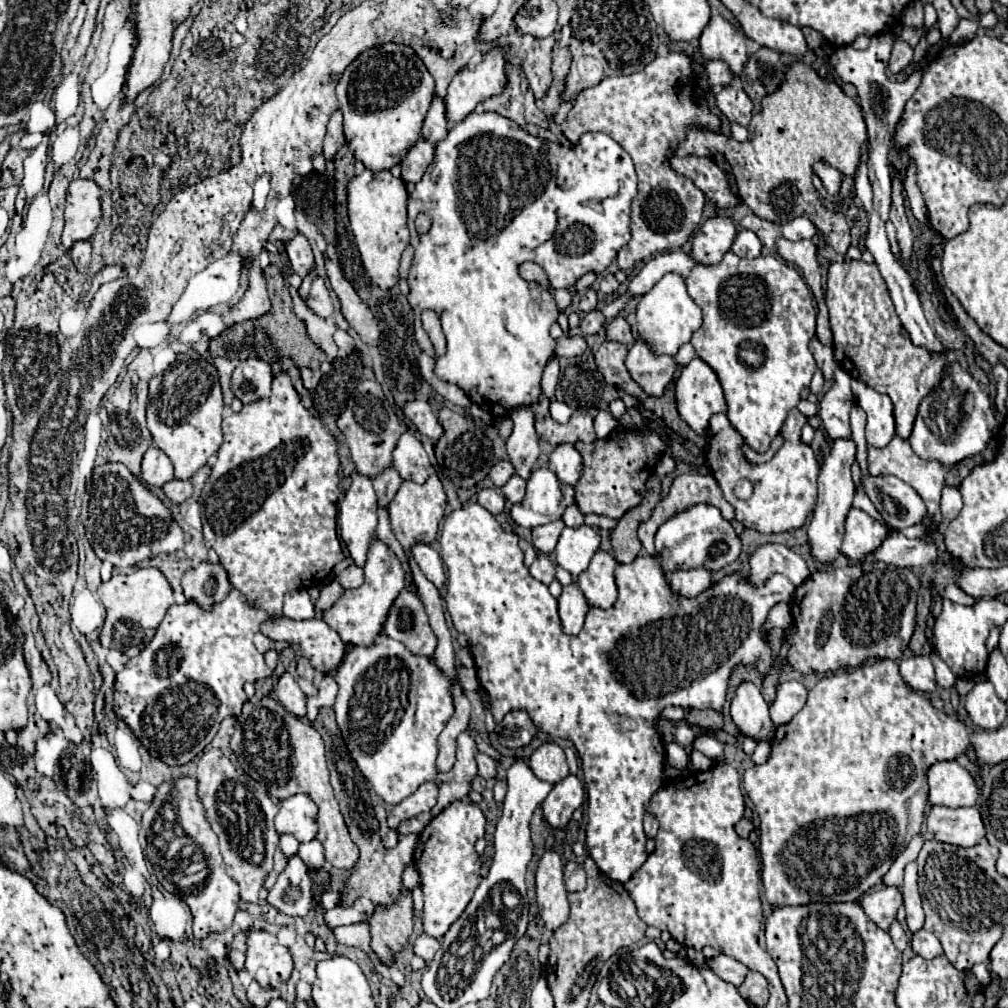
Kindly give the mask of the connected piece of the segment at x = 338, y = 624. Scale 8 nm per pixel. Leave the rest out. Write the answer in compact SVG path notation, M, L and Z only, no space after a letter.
M378 539L370 545L368 561L364 565L364 583L354 591L344 591L344 595L324 613L324 621L340 635L346 645L370 645L382 633L382 623L386 621L386 611L398 593L406 587L404 569L398 557Z

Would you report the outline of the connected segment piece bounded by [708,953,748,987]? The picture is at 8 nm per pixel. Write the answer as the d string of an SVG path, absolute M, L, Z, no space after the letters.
M724 953L712 957L712 959L708 961L708 965L710 965L710 969L712 969L720 979L724 979L724 981L736 985L736 987L744 981L744 977L746 977L746 973L748 973L748 967L746 967L746 965L738 963L736 959L732 959L732 957L724 955Z

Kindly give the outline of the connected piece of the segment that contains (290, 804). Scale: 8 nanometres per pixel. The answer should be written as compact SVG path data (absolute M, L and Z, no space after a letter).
M294 795L280 803L280 811L276 815L276 831L278 835L290 833L300 843L312 841L316 837L318 807L308 795Z

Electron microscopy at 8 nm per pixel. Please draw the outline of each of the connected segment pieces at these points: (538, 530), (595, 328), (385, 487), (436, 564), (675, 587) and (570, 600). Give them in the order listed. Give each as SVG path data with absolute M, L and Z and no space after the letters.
M558 519L558 521L552 521L548 525L540 525L540 527L534 527L532 529L532 545L540 551L540 553L552 553L556 543L558 543L558 537L564 529L564 523Z
M594 309L594 311L586 313L584 319L582 319L582 323L580 323L580 327L582 327L584 335L594 335L594 333L598 333L598 331L604 327L604 315L602 315L602 311Z
M388 467L380 477L376 477L374 479L374 489L376 489L376 495L378 495L378 505L388 509L388 505L394 499L400 485L402 485L402 479L396 473L394 467Z
M416 543L412 549L410 549L412 557L416 559L420 571L424 573L424 577L428 581L434 583L436 589L442 589L444 581L446 581L446 575L444 575L444 569L442 569L442 559L438 555L436 549L432 549L430 545L426 543Z
M704 567L692 569L692 571L674 571L668 583L674 595L682 595L690 599L710 587L710 573Z
M572 583L562 589L562 595L558 597L558 615L562 619L562 631L568 635L578 635L584 617L588 613L588 603L580 589Z

